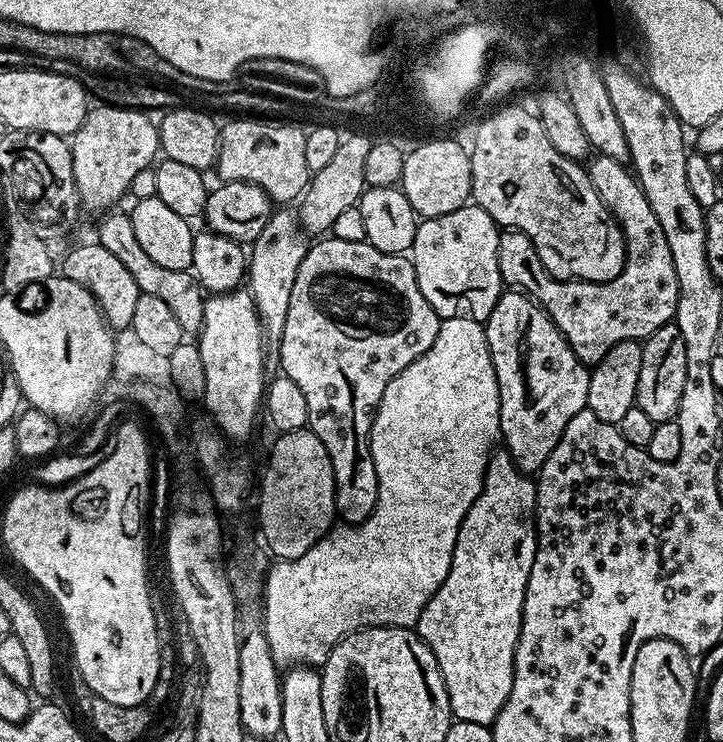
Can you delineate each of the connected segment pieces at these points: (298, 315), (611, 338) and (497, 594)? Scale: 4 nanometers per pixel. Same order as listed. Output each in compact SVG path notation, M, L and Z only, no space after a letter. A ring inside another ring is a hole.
M320 238L309 247L298 278L294 278L294 291L290 294L290 310L286 310L279 348L279 369L294 379L306 396L308 425L322 438L322 446L330 454L330 466L336 483L336 516L346 524L360 524L376 508L378 478L368 445L372 417L380 405L386 386L410 362L414 362L438 338L441 318L422 298L418 278L407 255L383 252L362 239L346 242L335 238Z
M596 154L587 161L586 171L594 190L624 231L626 255L622 274L605 284L589 280L558 280L548 273L546 266L542 266L542 258L538 258L530 238L517 228L501 231L498 266L501 281L509 289L525 292L544 308L566 342L570 342L576 357L583 364L594 366L602 362L618 342L643 342L663 324L673 323L680 291L674 258L670 258L670 245L666 243L666 234L662 234L662 222L658 222L658 214L654 214L629 165Z
M496 450L488 457L484 488L466 514L458 530L450 570L442 586L422 610L414 631L430 646L444 679L452 715L457 720L491 726L506 698L510 698L514 678L514 654L522 626L526 582L536 553L536 480L514 463L507 451Z

